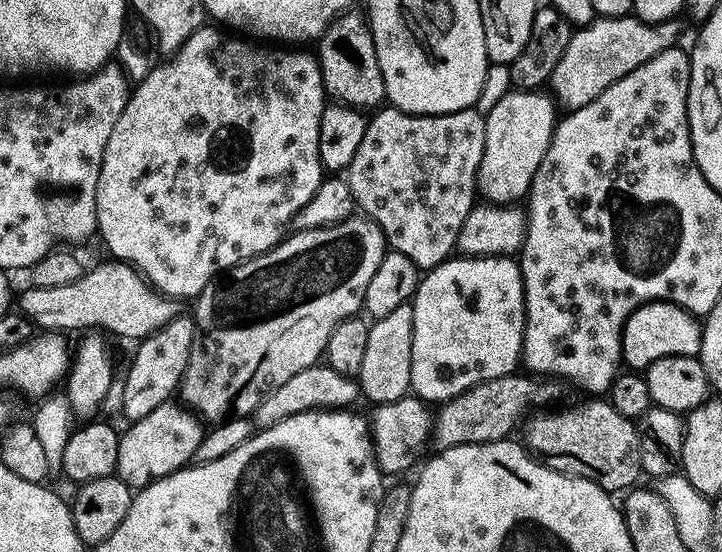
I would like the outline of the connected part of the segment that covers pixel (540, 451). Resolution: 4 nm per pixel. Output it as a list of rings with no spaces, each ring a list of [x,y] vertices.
[[[608,402],[580,404],[565,412],[556,411],[560,410],[541,411],[523,425],[523,443],[529,453],[543,458],[555,472],[599,484],[609,494],[624,494],[639,485],[636,483],[645,471],[640,430],[633,421],[622,418]]]

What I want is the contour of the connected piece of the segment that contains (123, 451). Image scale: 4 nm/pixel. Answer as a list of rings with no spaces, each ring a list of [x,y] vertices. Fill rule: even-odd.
[[[172,406],[165,407],[159,412],[150,414],[148,420],[133,423],[131,425],[132,432],[125,431],[121,435],[116,470],[119,479],[123,480],[129,488],[143,490],[149,484],[172,475],[174,468],[173,465],[168,465],[167,454],[156,452],[156,447],[168,447],[168,452],[174,459],[184,460],[180,462],[191,461],[192,455],[205,435],[206,428],[195,415],[189,414],[187,411],[184,412],[175,412]]]

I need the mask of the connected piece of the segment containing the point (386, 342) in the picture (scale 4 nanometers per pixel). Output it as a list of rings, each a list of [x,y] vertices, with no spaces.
[[[412,304],[398,306],[394,314],[375,321],[370,327],[370,342],[366,342],[366,358],[358,377],[360,391],[373,400],[373,405],[393,404],[405,399],[412,392],[412,351],[414,350],[414,310]]]

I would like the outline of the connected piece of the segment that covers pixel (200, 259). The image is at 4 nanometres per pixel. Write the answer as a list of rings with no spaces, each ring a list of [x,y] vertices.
[[[205,26],[197,30],[184,43],[180,52],[164,62],[161,68],[153,67],[148,77],[139,81],[137,88],[140,89],[137,92],[135,89],[131,93],[122,118],[118,118],[118,126],[114,126],[114,134],[110,134],[96,195],[98,236],[99,239],[104,239],[104,244],[112,255],[109,257],[113,261],[130,265],[160,295],[177,302],[195,301],[221,274],[227,274],[239,264],[245,264],[247,260],[277,248],[281,240],[285,239],[284,227],[287,229],[296,215],[319,194],[326,179],[326,169],[322,154],[319,152],[326,107],[324,79],[319,59],[315,55],[307,56],[304,53],[307,51],[304,50],[281,50],[276,46],[259,48],[258,45],[247,44],[244,40],[228,40],[224,44],[224,36],[219,32],[221,29],[216,28]]]

